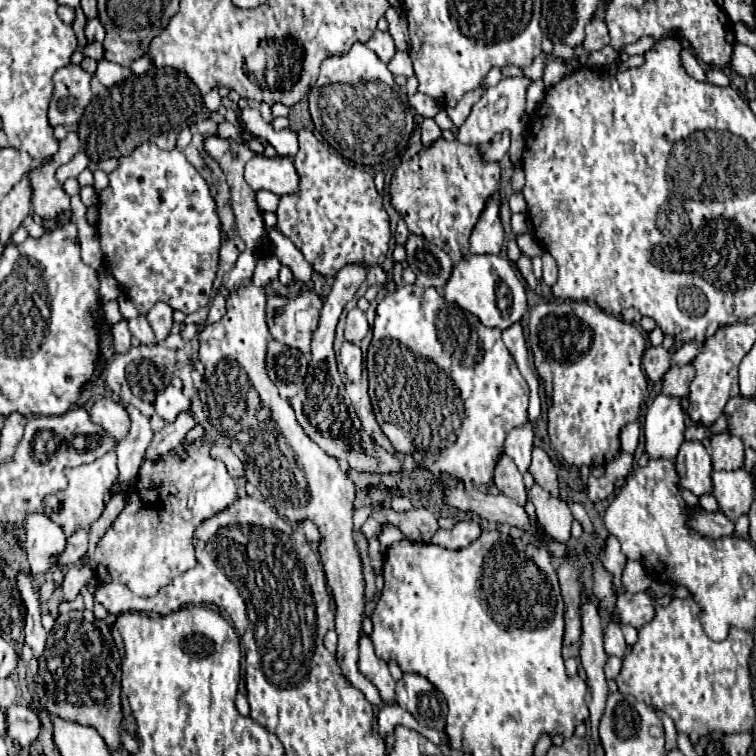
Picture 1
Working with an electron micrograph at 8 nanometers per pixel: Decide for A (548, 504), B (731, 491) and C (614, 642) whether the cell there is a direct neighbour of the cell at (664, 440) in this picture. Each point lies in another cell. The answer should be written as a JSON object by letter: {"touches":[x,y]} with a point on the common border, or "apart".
{"A":"apart","B":"apart","C":"apart"}

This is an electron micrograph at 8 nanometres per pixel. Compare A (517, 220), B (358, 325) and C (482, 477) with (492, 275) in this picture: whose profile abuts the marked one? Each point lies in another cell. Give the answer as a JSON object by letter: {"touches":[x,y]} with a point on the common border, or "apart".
{"A":"apart","B":"apart","C":{"touches":[470,313]}}

